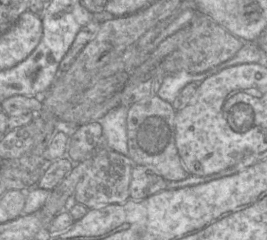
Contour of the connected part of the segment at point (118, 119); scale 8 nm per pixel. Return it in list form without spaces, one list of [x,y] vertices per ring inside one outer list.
[[[119,105],[98,120],[102,126],[103,139],[109,149],[128,156],[127,119],[128,107]]]

